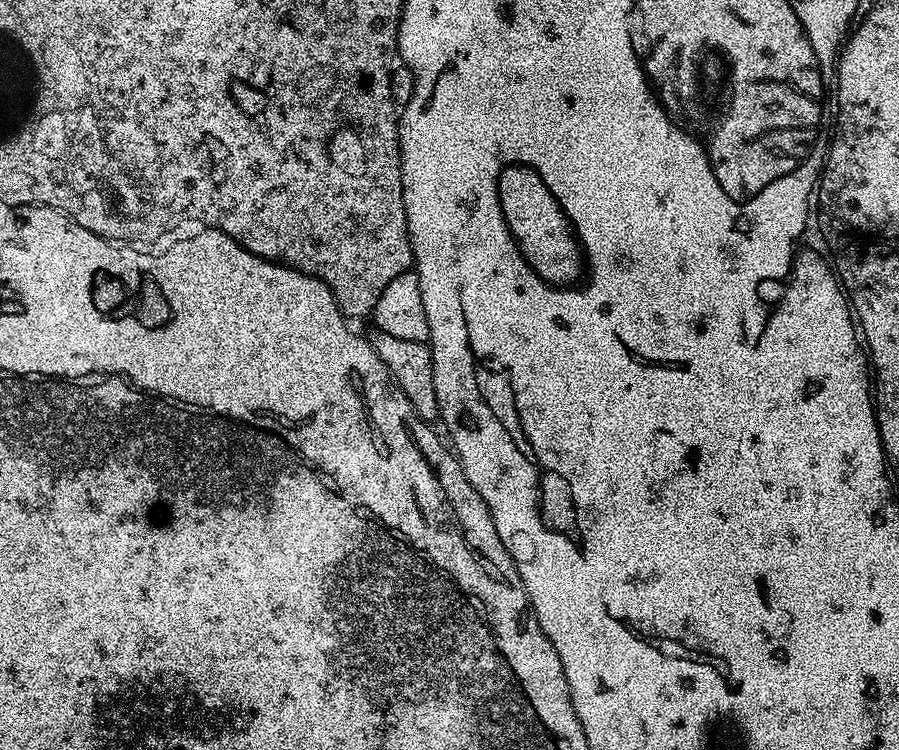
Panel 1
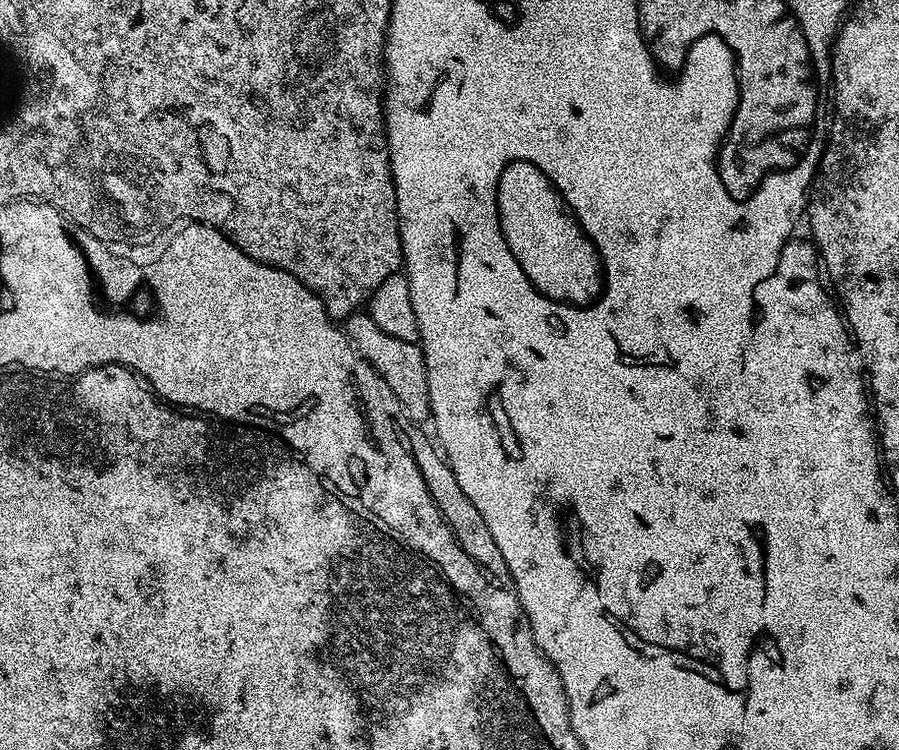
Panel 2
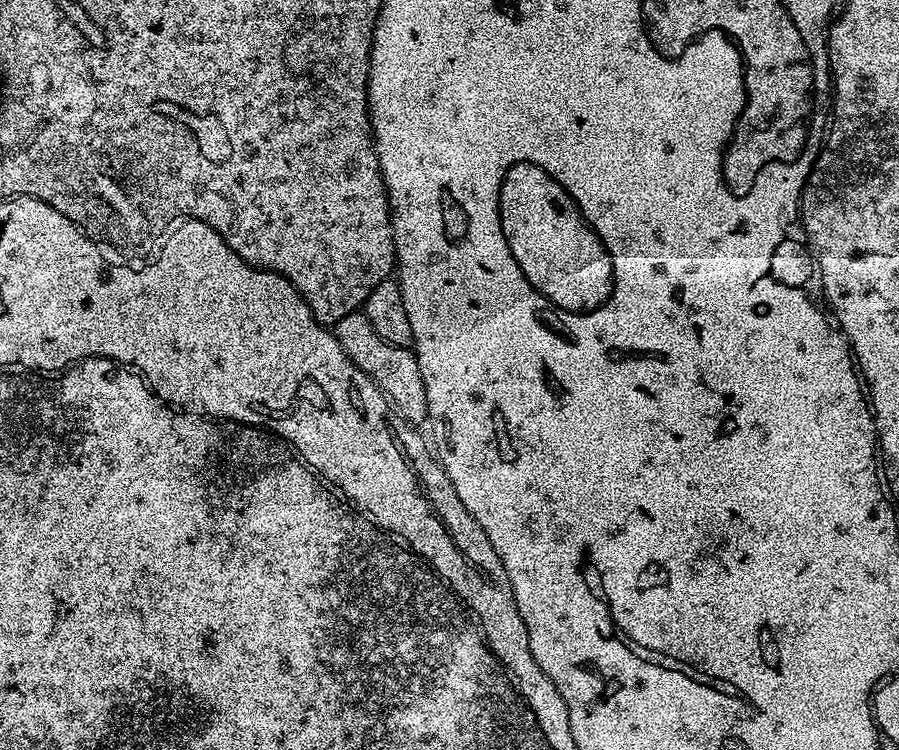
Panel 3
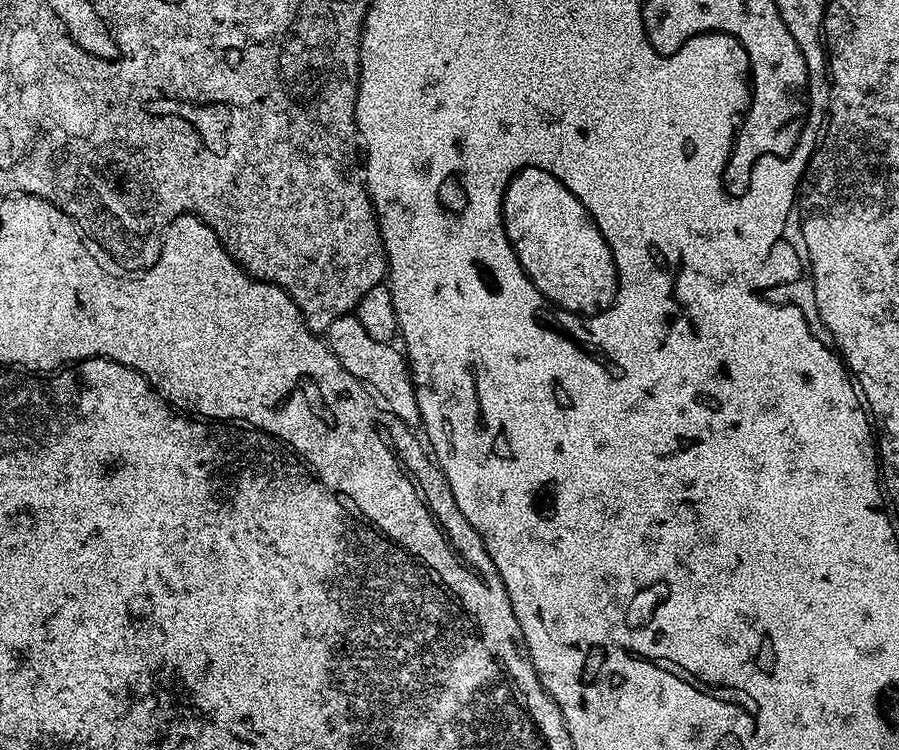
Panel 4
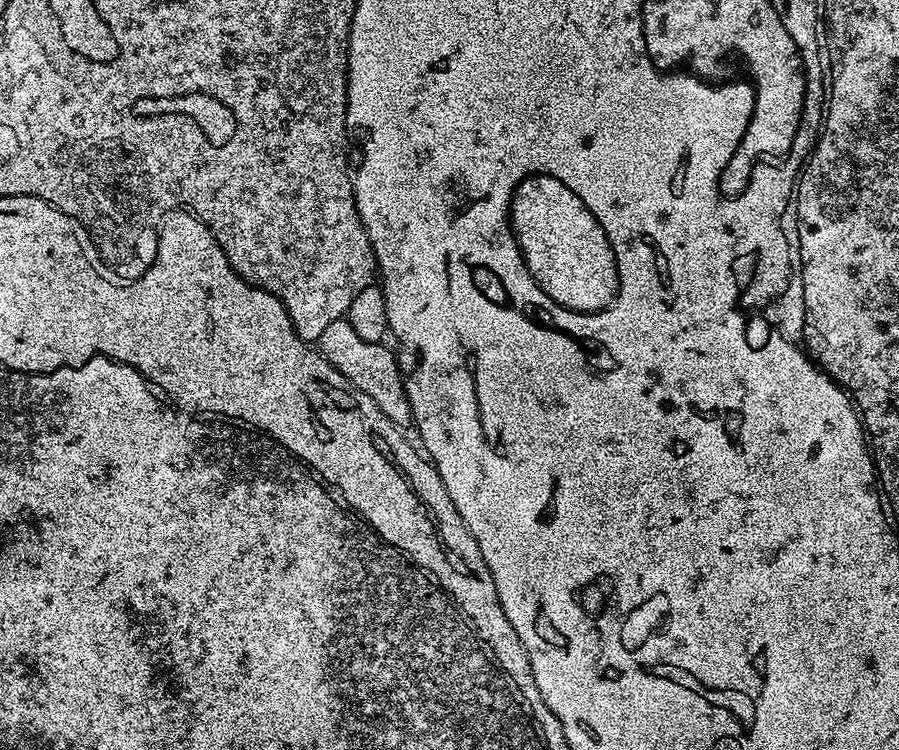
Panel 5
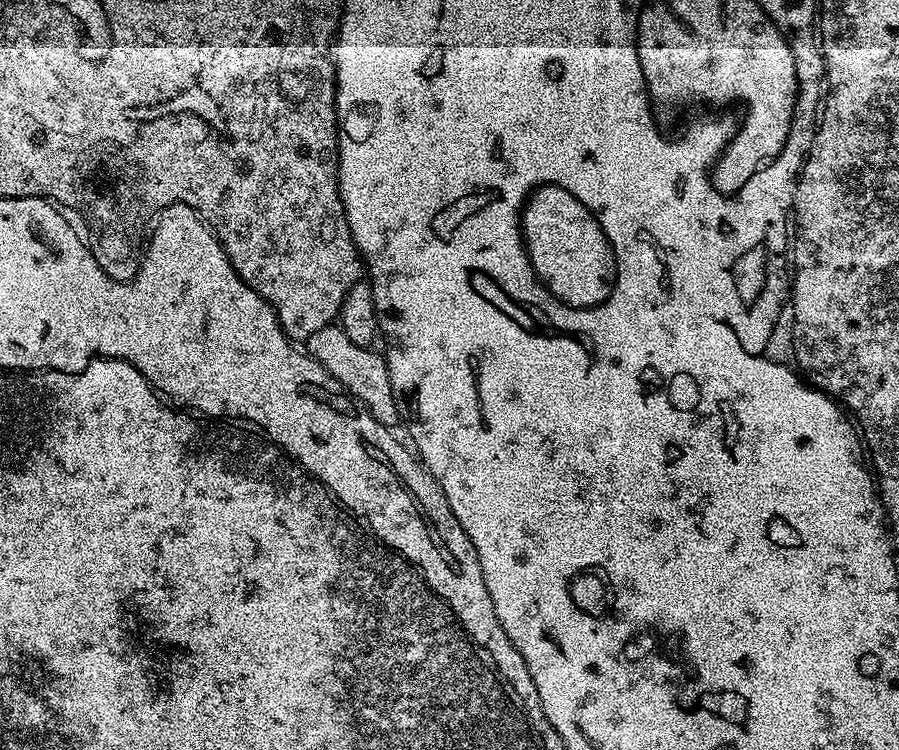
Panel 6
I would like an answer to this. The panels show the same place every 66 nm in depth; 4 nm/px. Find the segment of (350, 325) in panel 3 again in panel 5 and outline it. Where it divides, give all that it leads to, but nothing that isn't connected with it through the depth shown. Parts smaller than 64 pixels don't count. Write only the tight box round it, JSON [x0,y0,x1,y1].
[318,318,412,430]

